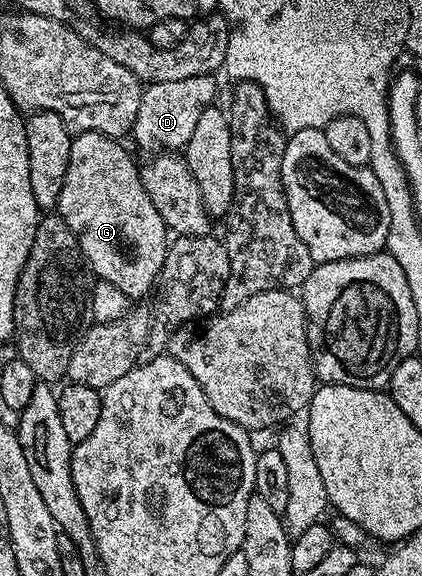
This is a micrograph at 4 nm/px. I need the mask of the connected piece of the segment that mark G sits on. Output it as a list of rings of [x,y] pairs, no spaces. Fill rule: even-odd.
[[[82,132],[73,135],[72,145],[70,146],[70,158],[66,162],[66,182],[62,182],[62,194],[58,205],[58,215],[64,219],[66,226],[70,226],[70,230],[74,230],[74,234],[80,243],[80,251],[86,261],[87,267],[92,268],[97,273],[99,279],[110,282],[113,286],[118,286],[118,290],[122,290],[122,294],[126,294],[129,298],[136,296],[144,296],[153,291],[154,285],[157,283],[160,275],[160,267],[164,265],[164,255],[168,252],[170,243],[170,233],[168,228],[162,222],[162,218],[158,214],[158,210],[154,210],[154,202],[150,202],[150,194],[146,194],[146,190],[140,181],[140,170],[137,161],[132,161],[132,156],[123,148],[119,139],[111,136],[104,136],[101,132]]]

